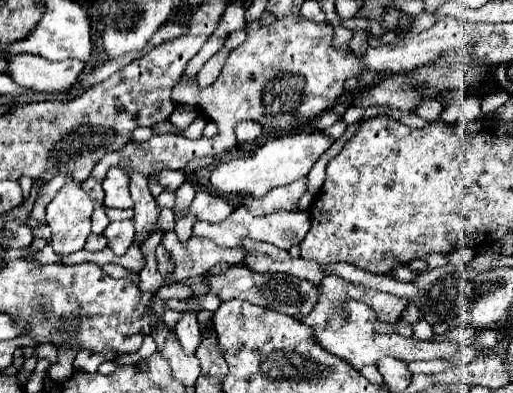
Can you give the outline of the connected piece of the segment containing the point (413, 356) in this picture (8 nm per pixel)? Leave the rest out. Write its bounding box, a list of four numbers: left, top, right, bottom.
[312,300,482,370]

